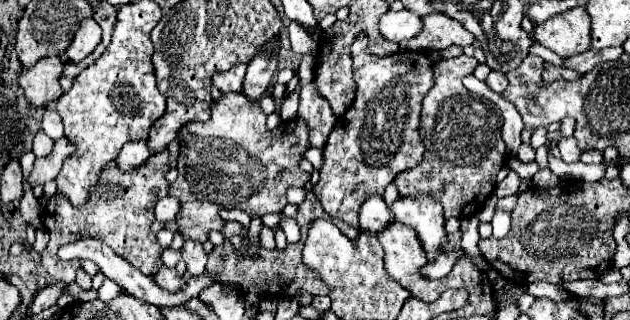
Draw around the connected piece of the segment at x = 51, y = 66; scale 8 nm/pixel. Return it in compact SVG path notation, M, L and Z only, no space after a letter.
M46 56L38 60L32 68L22 68L18 76L18 84L24 90L26 100L42 108L46 102L56 100L62 96L62 88L58 84L58 78L62 74L62 62L58 56Z

